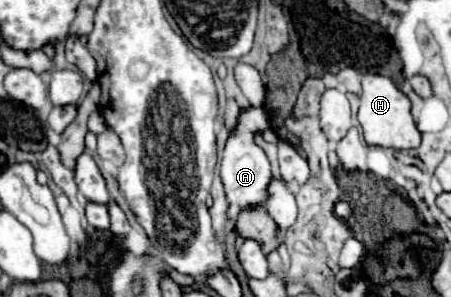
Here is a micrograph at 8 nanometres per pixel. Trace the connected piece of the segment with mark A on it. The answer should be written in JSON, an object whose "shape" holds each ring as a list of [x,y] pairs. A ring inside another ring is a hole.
{"shape":[[[246,107],[240,111],[238,123],[234,131],[228,135],[226,147],[222,151],[222,163],[220,163],[220,177],[226,189],[228,203],[236,203],[238,207],[256,207],[266,203],[266,185],[270,183],[272,171],[266,153],[262,151],[262,147],[256,145],[254,137],[262,135],[268,129],[270,129],[268,113],[262,107]]]}

